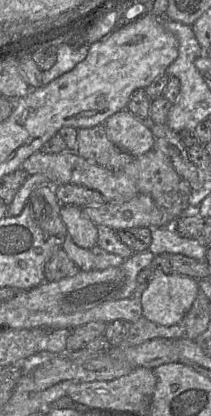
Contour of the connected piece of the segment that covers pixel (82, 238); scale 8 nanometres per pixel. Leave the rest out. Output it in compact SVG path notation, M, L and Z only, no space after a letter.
M62 205L60 216L74 243L90 250L97 244L97 226L83 213L82 207Z

